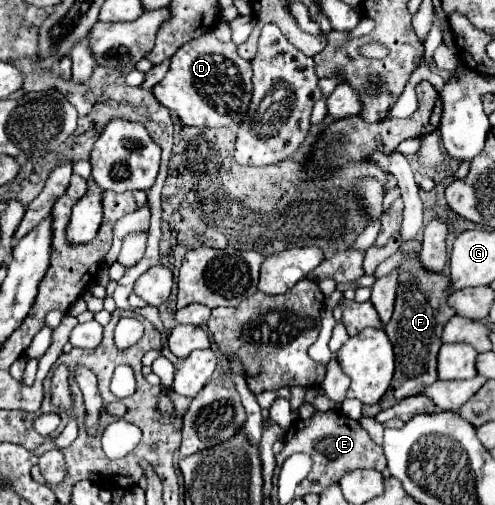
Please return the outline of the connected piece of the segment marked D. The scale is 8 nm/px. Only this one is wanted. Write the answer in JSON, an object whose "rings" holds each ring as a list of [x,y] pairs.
{"rings":[[[206,32],[196,40],[184,44],[170,60],[170,70],[158,82],[152,92],[156,94],[158,102],[164,104],[170,112],[176,112],[184,126],[196,128],[228,128],[238,126],[244,116],[248,114],[248,106],[252,100],[252,64],[238,56],[234,42],[218,42],[214,32]]]}

